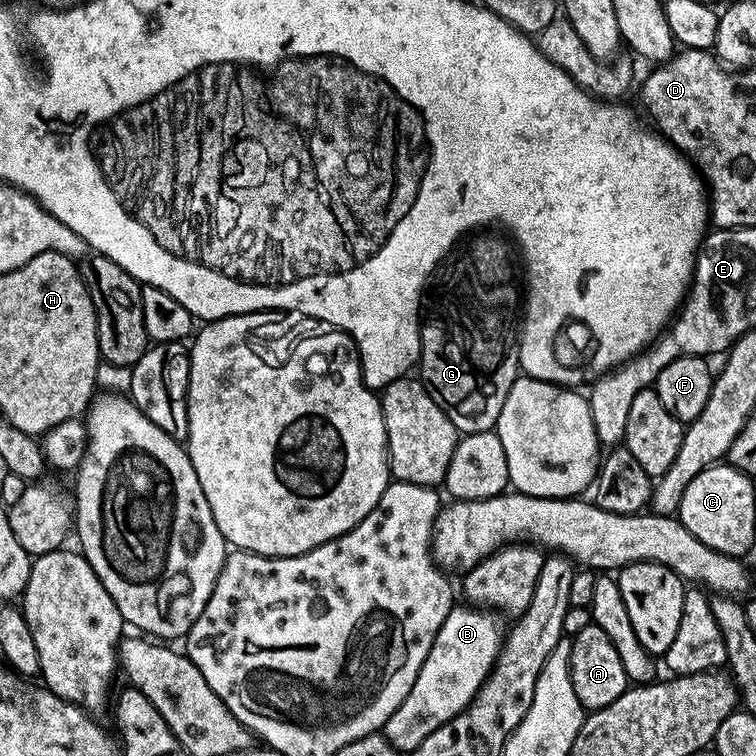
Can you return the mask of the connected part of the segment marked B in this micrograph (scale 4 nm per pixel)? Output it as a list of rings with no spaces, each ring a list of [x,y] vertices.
[[[454,606],[446,614],[446,622],[442,622],[442,630],[438,630],[438,638],[434,638],[434,646],[430,646],[430,654],[426,654],[426,662],[422,662],[414,686],[410,686],[410,694],[384,723],[382,734],[401,754],[411,754],[438,726],[446,726],[446,722],[462,714],[500,656],[506,635],[505,629],[500,629],[501,617],[491,610],[463,607]]]

